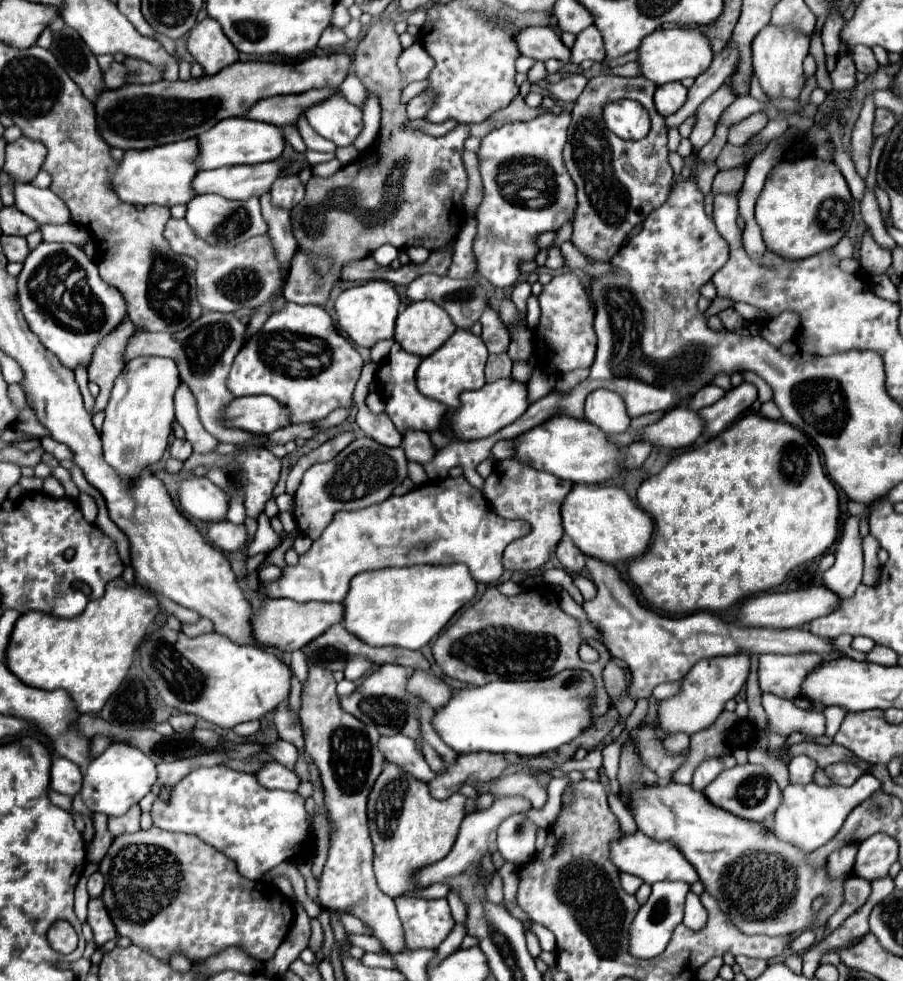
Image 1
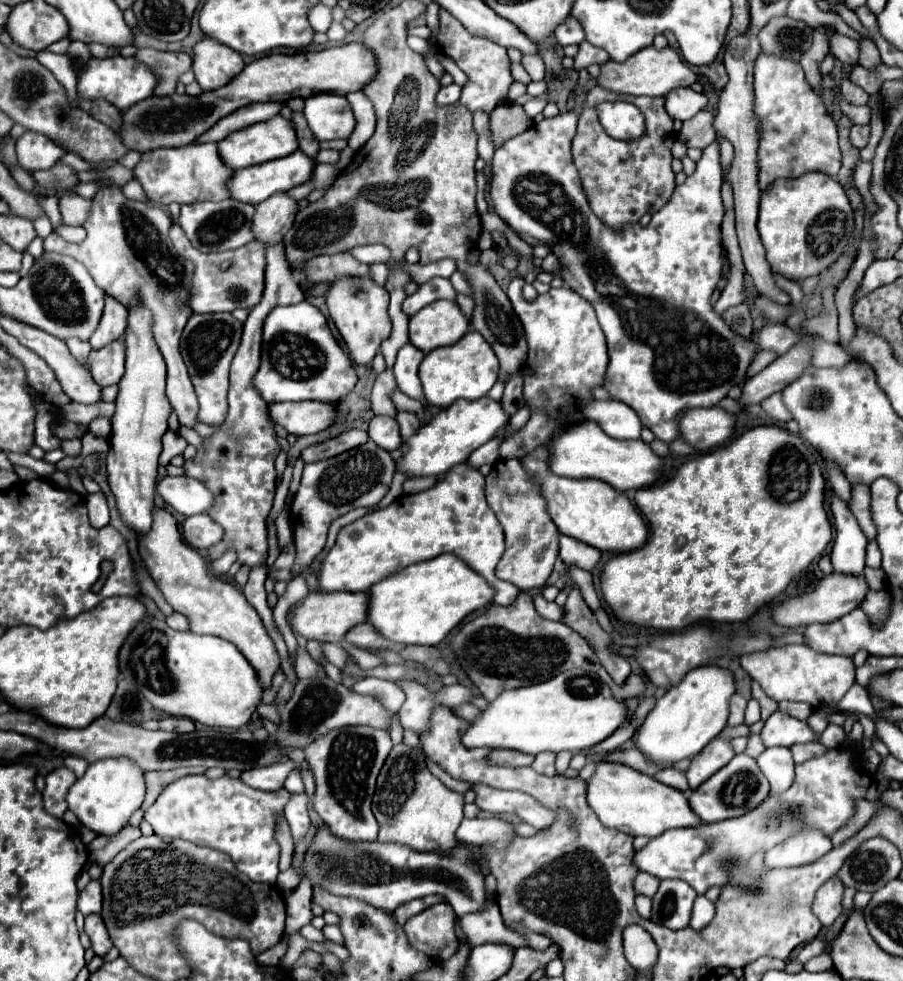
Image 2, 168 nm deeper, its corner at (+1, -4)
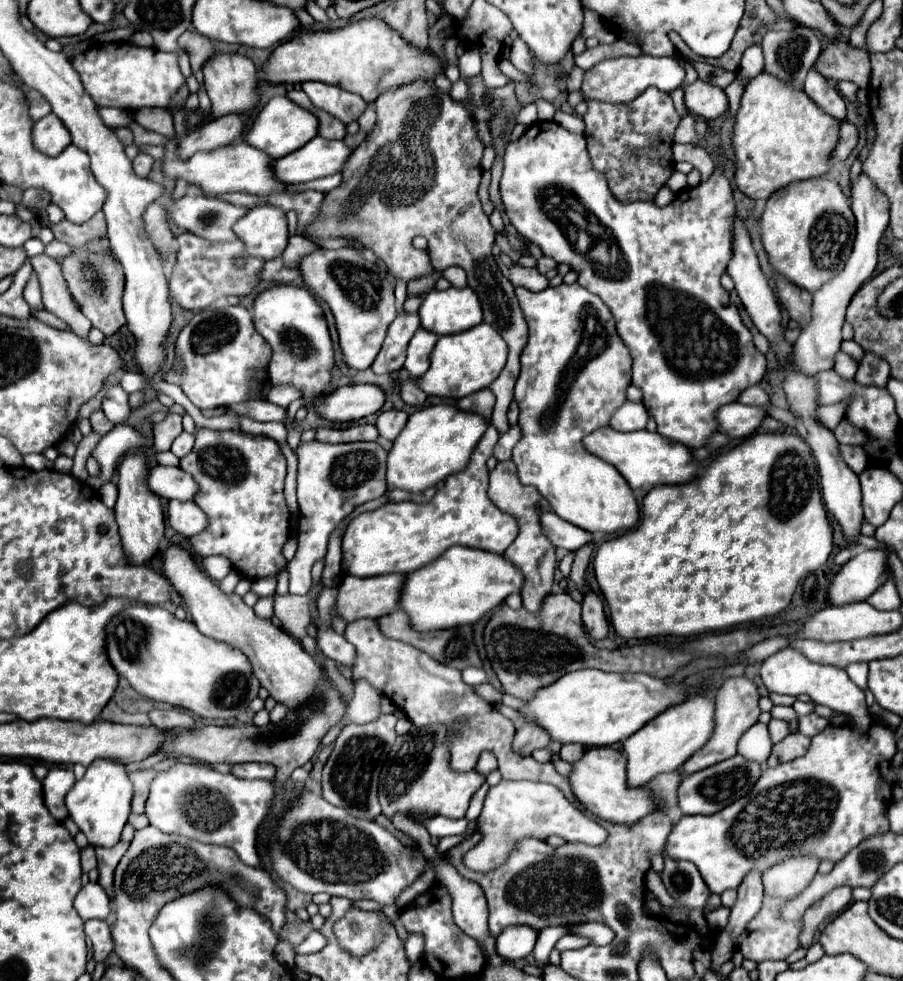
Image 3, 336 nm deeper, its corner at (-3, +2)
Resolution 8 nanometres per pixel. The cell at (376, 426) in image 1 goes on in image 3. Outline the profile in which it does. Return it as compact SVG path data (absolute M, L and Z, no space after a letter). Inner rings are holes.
M388 410L378 416L376 428L378 428L380 436L384 436L386 440L396 440L396 436L402 432L406 420L408 420L408 414L404 410Z

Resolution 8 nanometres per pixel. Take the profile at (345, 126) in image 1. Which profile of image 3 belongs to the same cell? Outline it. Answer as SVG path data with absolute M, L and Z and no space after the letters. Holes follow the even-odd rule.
M304 82L302 90L308 94L308 98L316 108L326 110L342 124L350 124L358 120L368 106L360 96L342 90L338 86L328 86L324 82Z

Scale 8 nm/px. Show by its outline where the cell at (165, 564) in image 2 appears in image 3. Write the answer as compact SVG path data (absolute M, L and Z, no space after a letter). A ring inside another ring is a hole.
M168 542L160 548L160 556L164 562L164 576L180 594L186 612L202 634L242 650L252 662L256 678L276 702L296 708L312 696L312 688L316 688L316 680L320 678L320 666L314 664L312 656L308 656L300 644L296 644L282 628L276 628L268 618L256 616L256 612L244 604L242 596L222 592L218 584L198 568L194 556L180 544Z

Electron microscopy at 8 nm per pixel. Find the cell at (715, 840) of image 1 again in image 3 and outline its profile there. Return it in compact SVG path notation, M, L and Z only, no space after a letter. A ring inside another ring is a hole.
M610 746L590 748L584 756L574 764L570 774L572 792L576 798L598 818L614 822L614 824L636 824L648 814L662 810L660 800L648 786L628 786L626 784L626 758L620 750Z

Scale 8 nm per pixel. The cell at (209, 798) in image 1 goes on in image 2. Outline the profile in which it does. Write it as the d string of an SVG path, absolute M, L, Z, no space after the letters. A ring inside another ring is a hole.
M182 776L168 784L162 794L156 798L156 802L144 812L144 820L152 824L154 834L160 838L182 838L188 842L194 842L198 846L208 846L220 852L226 852L236 868L244 872L248 878L254 882L264 882L264 884L276 884L278 876L278 856L280 856L280 846L274 838L274 828L276 828L276 816L284 812L286 802L290 800L290 792L282 788L280 792L264 792L246 786L240 778L216 778L210 780L206 776Z

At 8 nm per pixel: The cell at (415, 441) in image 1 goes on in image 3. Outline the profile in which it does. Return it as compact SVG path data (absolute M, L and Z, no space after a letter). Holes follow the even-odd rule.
M414 378L402 382L402 400L404 400L406 404L410 404L410 406L420 406L420 404L424 404L426 394L420 392L420 388L416 388Z

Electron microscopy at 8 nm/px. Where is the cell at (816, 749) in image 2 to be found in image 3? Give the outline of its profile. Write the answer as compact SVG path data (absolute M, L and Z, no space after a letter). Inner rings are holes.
M800 732L786 736L782 742L774 744L774 748L772 748L772 766L780 764L780 762L790 762L798 756L804 756L808 746L810 746L810 738Z

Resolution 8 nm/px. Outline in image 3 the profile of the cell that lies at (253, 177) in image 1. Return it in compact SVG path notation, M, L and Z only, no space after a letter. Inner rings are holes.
M312 138L300 150L274 160L272 172L280 184L298 184L316 180L342 170L352 150L342 140Z

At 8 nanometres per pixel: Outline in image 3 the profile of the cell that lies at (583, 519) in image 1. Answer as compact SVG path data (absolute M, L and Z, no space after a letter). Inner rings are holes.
M560 284L542 292L530 292L516 286L516 298L528 322L528 344L522 352L522 370L516 382L514 398L520 406L522 438L514 448L512 460L516 460L518 478L522 484L532 484L548 500L552 512L562 520L586 530L586 532L628 532L638 526L640 512L636 498L628 482L620 472L604 460L588 454L582 448L582 438L596 428L608 426L612 412L626 400L626 388L630 386L630 354L624 342L618 338L612 314L608 306L580 284Z

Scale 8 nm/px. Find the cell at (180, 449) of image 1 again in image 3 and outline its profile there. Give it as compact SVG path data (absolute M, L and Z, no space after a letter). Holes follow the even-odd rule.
M170 414L164 422L154 424L154 450L156 452L170 450L178 434L182 434L182 416L178 414Z

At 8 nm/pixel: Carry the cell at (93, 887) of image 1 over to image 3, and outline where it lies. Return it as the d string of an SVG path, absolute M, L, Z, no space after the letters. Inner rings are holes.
M88 882L86 886L82 886L74 900L74 908L84 922L92 918L110 918L110 898L98 882Z

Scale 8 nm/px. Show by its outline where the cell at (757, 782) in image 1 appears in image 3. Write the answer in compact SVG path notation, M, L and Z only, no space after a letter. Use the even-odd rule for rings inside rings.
M736 754L720 764L704 768L692 776L686 776L678 788L678 806L682 808L684 814L716 814L722 808L730 806L732 802L744 798L760 776L762 776L760 764Z

